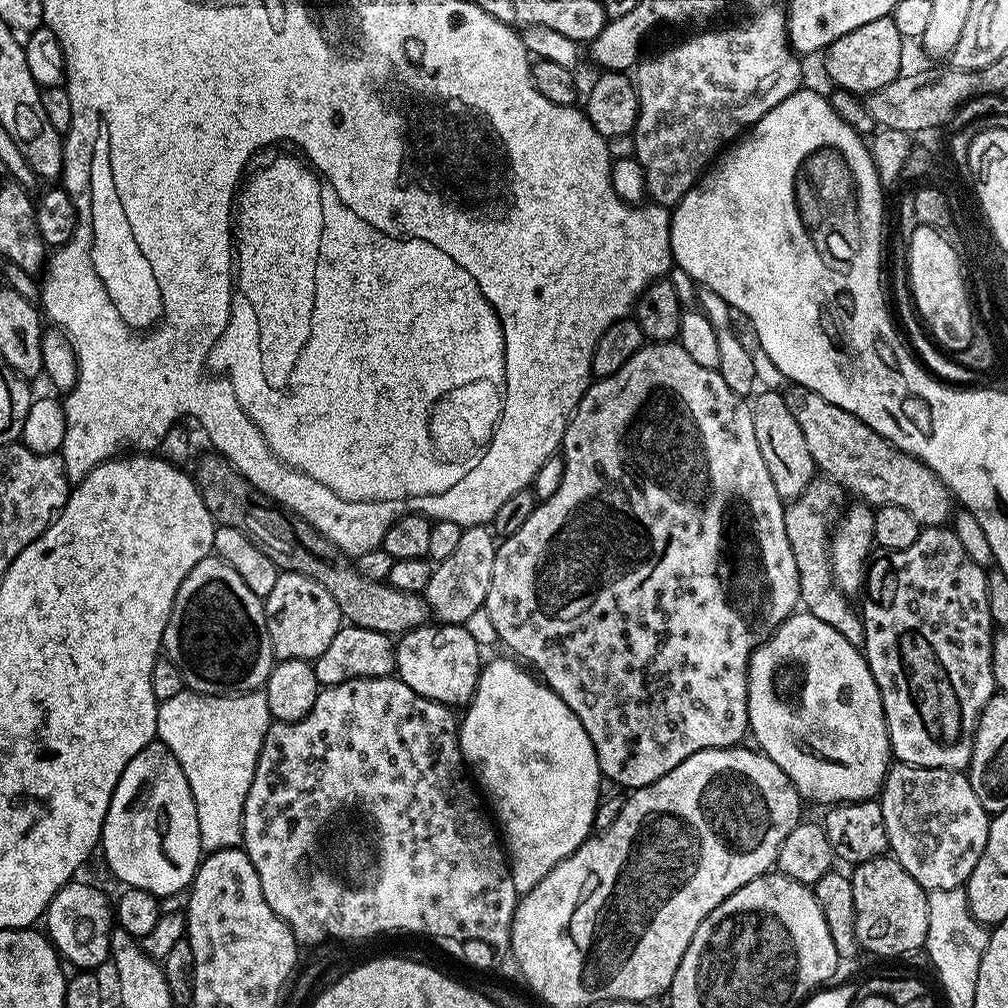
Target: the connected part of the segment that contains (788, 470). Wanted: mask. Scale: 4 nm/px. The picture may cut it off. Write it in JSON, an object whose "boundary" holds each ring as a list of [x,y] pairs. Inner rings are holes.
{"boundary":[[[760,390],[751,397],[752,417],[754,418],[754,438],[758,438],[758,450],[762,450],[762,458],[766,461],[766,470],[770,470],[770,478],[774,481],[774,490],[778,490],[781,500],[796,500],[810,486],[818,469],[814,458],[810,458],[810,450],[806,447],[806,438],[798,422],[794,422],[794,414],[784,401],[784,393],[780,390]]]}

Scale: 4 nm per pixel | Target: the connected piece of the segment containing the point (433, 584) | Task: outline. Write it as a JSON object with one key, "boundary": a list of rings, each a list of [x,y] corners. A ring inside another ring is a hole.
{"boundary":[[[476,525],[466,528],[457,549],[449,558],[439,561],[433,567],[430,582],[427,583],[423,596],[437,623],[462,626],[469,623],[468,620],[483,609],[490,590],[497,547],[497,541],[487,527]]]}

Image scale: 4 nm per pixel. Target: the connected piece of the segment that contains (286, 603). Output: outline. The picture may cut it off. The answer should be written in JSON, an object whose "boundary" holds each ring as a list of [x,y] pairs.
{"boundary":[[[281,571],[278,582],[274,582],[270,594],[263,597],[263,602],[266,630],[270,630],[272,654],[277,661],[315,662],[342,627],[338,602],[334,602],[330,590],[314,582],[314,578],[306,578],[306,574]]]}

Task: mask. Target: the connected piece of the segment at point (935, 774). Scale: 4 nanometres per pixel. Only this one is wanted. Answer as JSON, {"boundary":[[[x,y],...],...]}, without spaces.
{"boundary":[[[893,763],[880,788],[888,852],[927,893],[964,888],[982,850],[986,850],[990,814],[978,802],[964,772]]]}

